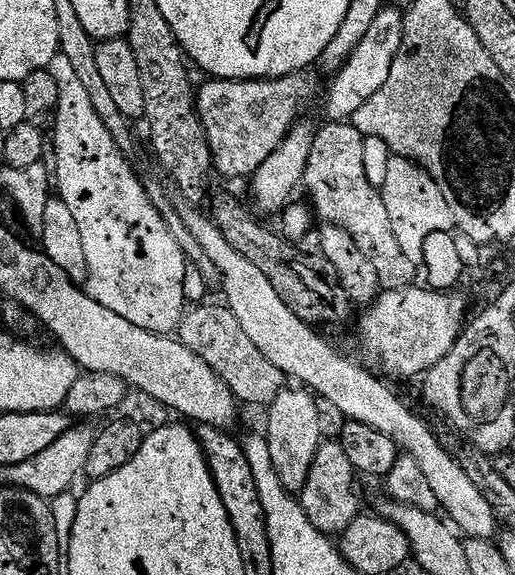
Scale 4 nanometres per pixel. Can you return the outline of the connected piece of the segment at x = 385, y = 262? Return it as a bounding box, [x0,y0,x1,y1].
[303,120,419,290]

